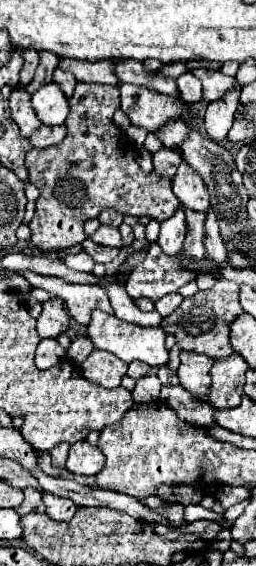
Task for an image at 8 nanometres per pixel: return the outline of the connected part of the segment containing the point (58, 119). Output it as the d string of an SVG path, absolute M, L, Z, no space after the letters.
M48 83L40 87L32 95L32 107L44 125L64 125L70 113L68 99L56 83Z

